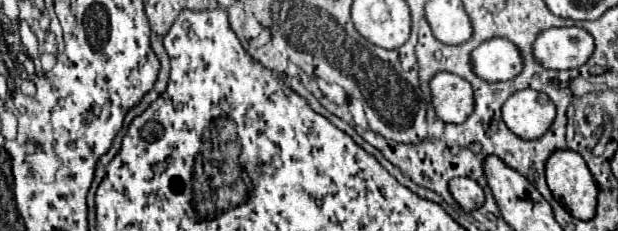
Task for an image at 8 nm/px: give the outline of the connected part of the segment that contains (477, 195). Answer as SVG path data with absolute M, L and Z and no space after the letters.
M453 178L449 182L449 192L453 194L455 202L467 212L479 208L485 202L481 186L471 178Z

